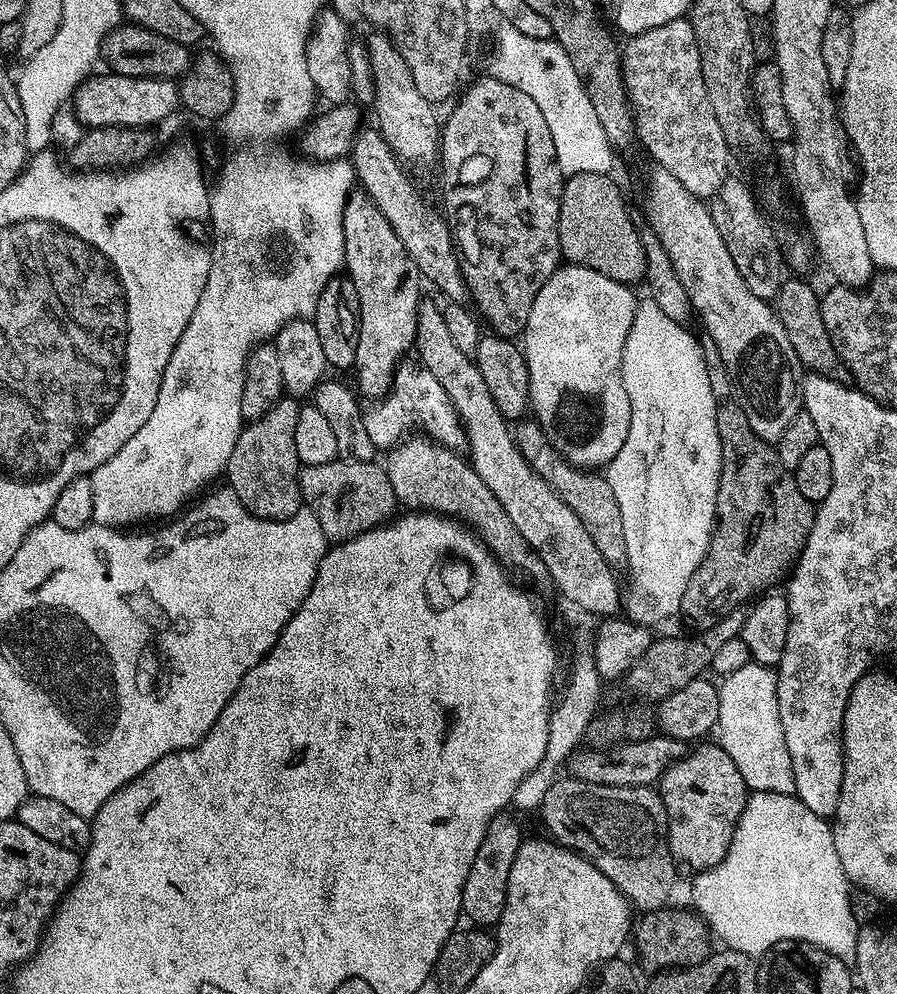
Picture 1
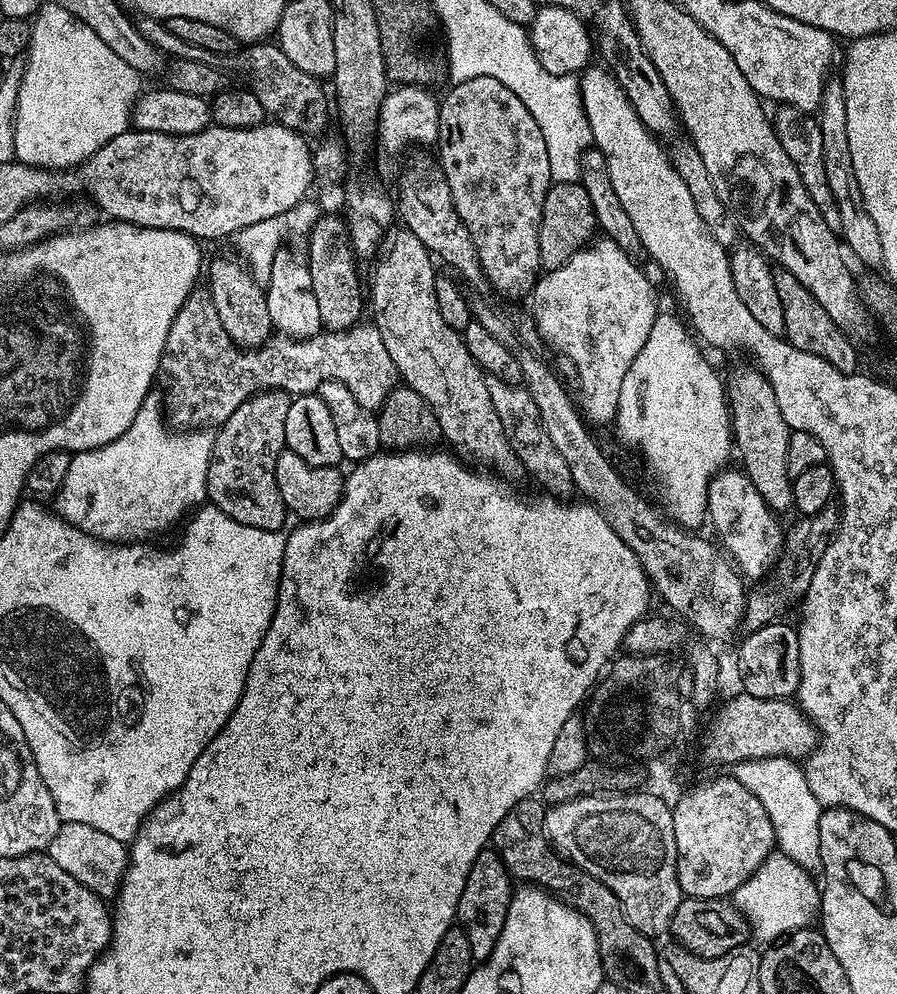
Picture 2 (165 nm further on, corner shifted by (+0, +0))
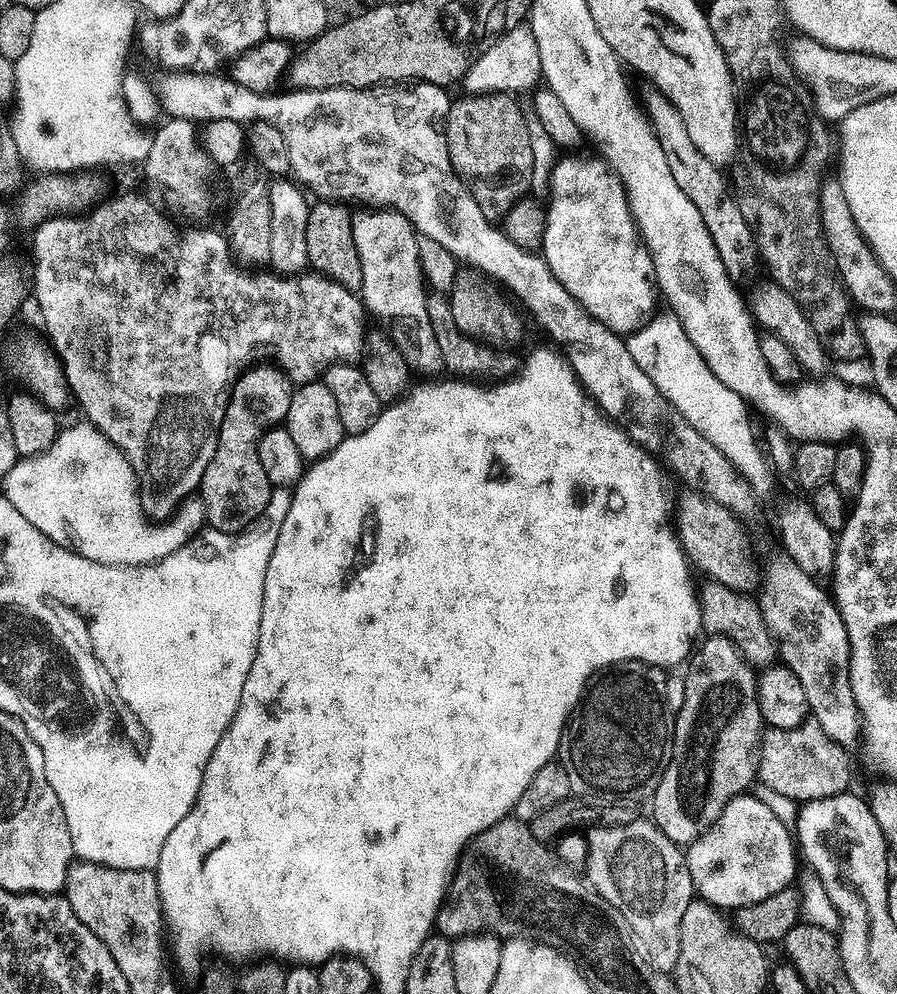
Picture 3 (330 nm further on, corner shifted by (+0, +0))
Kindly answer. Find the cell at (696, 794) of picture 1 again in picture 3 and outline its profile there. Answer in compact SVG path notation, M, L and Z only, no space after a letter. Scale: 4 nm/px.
M754 794L735 796L720 817L686 848L695 895L721 910L762 902L762 898L770 898L770 894L789 887L798 876L796 856L798 860L789 825L778 822L774 810Z

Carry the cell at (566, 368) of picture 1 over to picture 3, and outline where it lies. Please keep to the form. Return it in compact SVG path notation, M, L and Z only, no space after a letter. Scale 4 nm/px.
M559 159L552 170L550 192L552 201L546 204L546 221L542 255L550 266L554 278L570 290L570 294L598 322L621 334L637 332L648 323L657 311L658 289L654 283L656 275L648 248L640 238L632 211L628 209L628 194L615 172L603 159L564 160Z

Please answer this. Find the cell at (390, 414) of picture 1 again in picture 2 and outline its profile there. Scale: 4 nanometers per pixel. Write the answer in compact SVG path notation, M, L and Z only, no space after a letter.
M198 286L191 292L182 310L178 312L178 318L174 318L160 370L163 379L168 379L167 415L169 412L173 420L171 423L184 430L200 430L205 426L212 426L208 424L222 425L228 421L230 414L234 414L234 410L238 410L238 406L242 406L242 402L261 392L275 390L298 397L315 393L317 386L327 380L342 382L342 386L347 386L350 394L354 394L354 398L358 398L362 406L378 410L398 384L394 358L390 358L386 342L382 342L382 334L378 334L375 323L361 322L351 328L341 328L338 332L322 330L317 336L305 340L273 334L260 348L240 348L222 328L209 289L204 286Z

